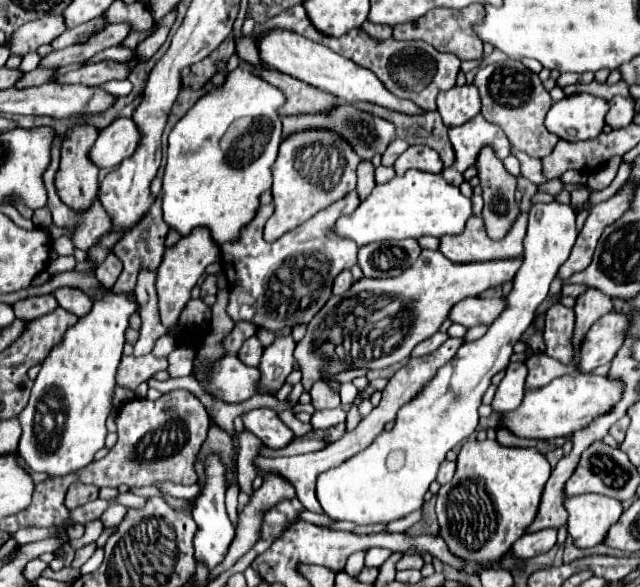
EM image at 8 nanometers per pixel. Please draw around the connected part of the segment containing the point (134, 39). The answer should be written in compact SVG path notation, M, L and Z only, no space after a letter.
M154 24L154 27L148 33L142 33L142 32L134 32L128 35L128 37L121 43L121 45L129 47L131 49L135 49L137 45L146 39L146 37L149 37L152 33L154 33L154 29L156 29L157 25Z

